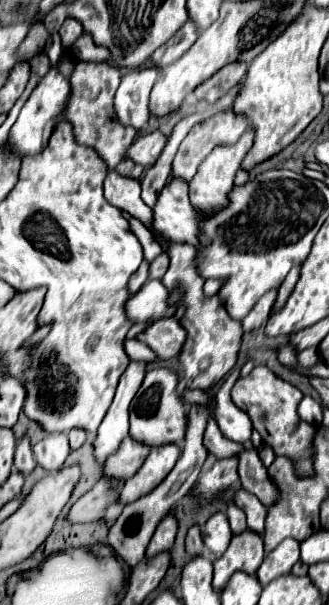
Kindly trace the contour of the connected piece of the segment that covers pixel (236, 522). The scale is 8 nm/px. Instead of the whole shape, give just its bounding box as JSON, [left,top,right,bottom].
[228,505,246,533]

